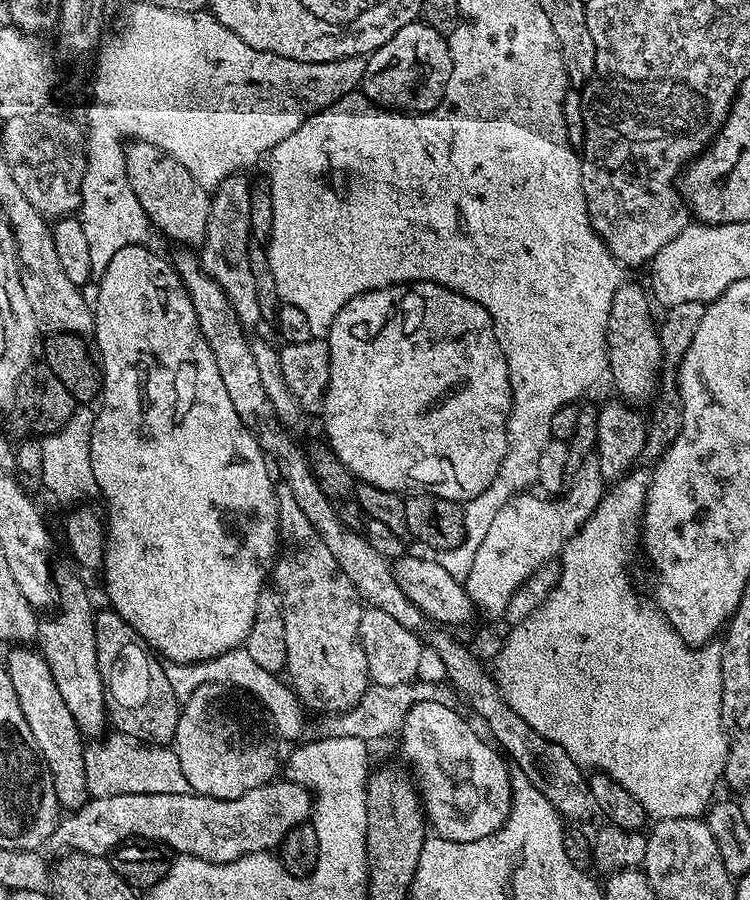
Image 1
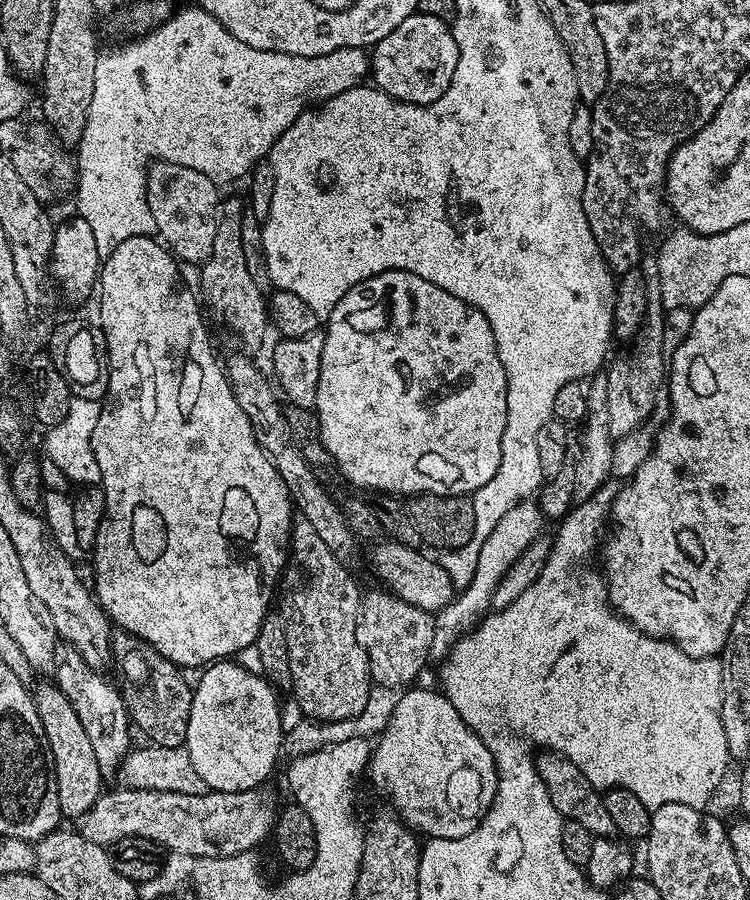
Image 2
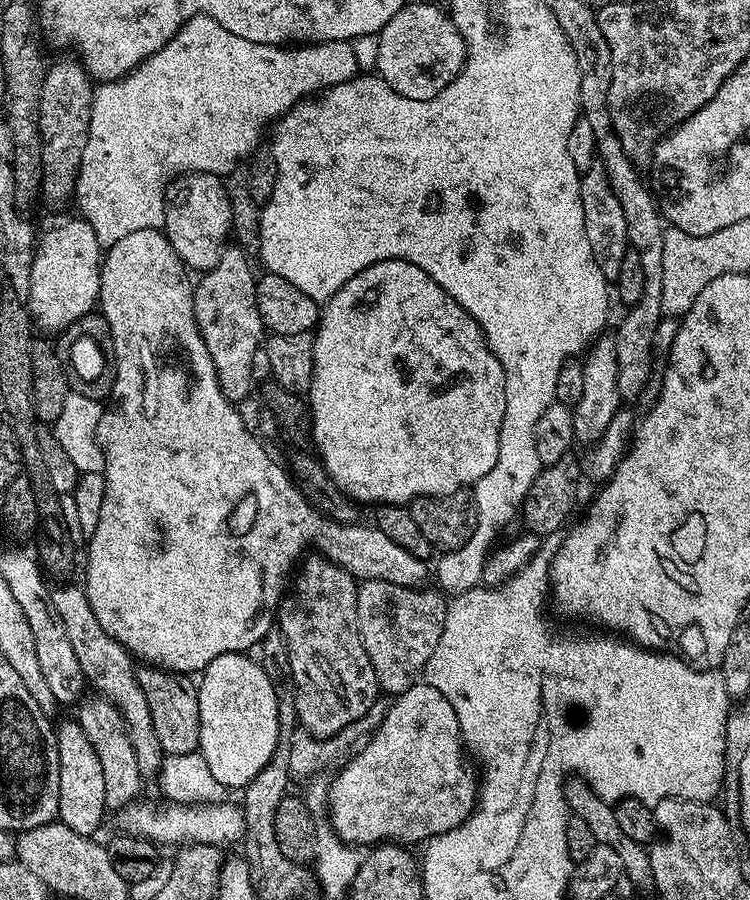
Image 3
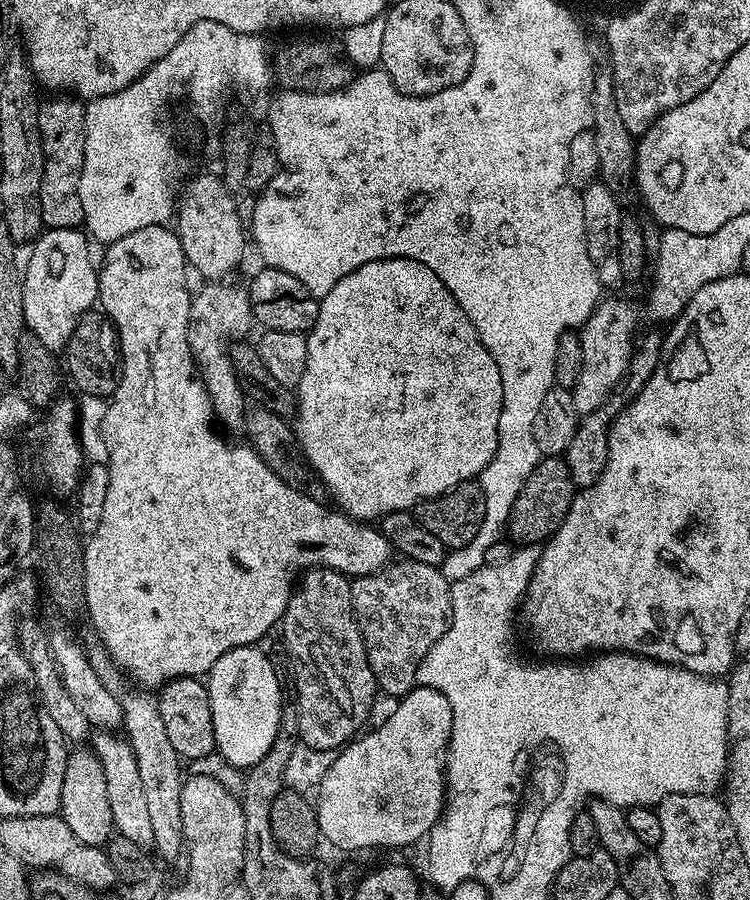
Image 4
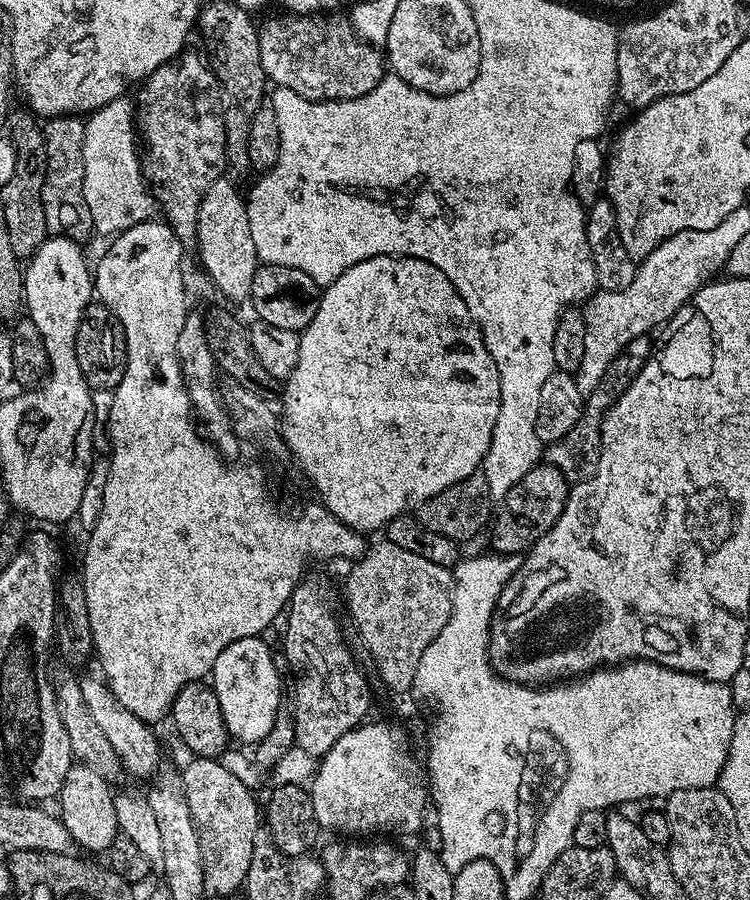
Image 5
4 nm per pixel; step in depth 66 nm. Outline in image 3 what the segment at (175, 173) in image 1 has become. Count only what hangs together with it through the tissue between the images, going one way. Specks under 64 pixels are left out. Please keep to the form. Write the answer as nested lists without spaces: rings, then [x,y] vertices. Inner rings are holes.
[[[185,172],[173,179],[168,185],[168,191],[164,194],[164,226],[163,233],[168,237],[170,246],[178,254],[178,258],[184,263],[184,267],[203,274],[209,272],[218,262],[222,250],[229,243],[232,230],[232,211],[230,210],[230,198],[225,181],[219,176],[209,172]]]

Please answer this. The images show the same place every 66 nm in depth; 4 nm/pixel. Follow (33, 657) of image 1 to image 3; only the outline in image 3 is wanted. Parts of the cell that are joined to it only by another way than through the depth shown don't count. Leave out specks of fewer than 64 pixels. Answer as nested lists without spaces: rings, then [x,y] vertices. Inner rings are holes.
[[[79,719],[64,720],[61,724],[57,723],[55,729],[58,746],[59,823],[70,826],[74,834],[95,837],[106,813],[106,782],[98,754],[94,754],[94,746],[90,746],[90,738],[86,738],[86,730],[82,730]]]

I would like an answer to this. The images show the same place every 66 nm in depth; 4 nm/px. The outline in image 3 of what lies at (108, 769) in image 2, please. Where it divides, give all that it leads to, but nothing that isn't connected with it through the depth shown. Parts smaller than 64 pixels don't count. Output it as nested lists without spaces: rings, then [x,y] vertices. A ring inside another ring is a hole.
[[[85,699],[79,705],[81,708],[78,719],[82,730],[86,730],[86,738],[90,738],[90,746],[94,746],[94,754],[98,754],[98,762],[102,766],[102,775],[106,782],[106,805],[109,809],[119,810],[139,797],[136,795],[140,792],[142,777],[138,770],[138,758],[134,754],[134,746],[130,742],[130,734],[122,714],[111,701],[95,699]]]

